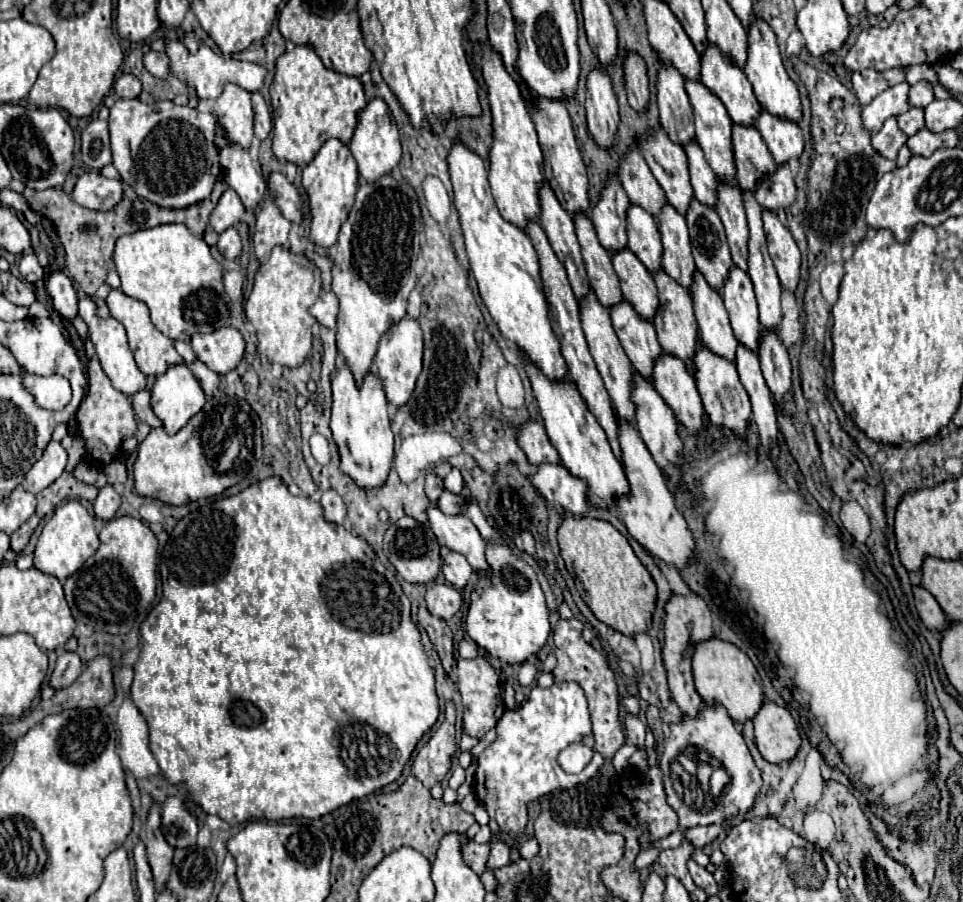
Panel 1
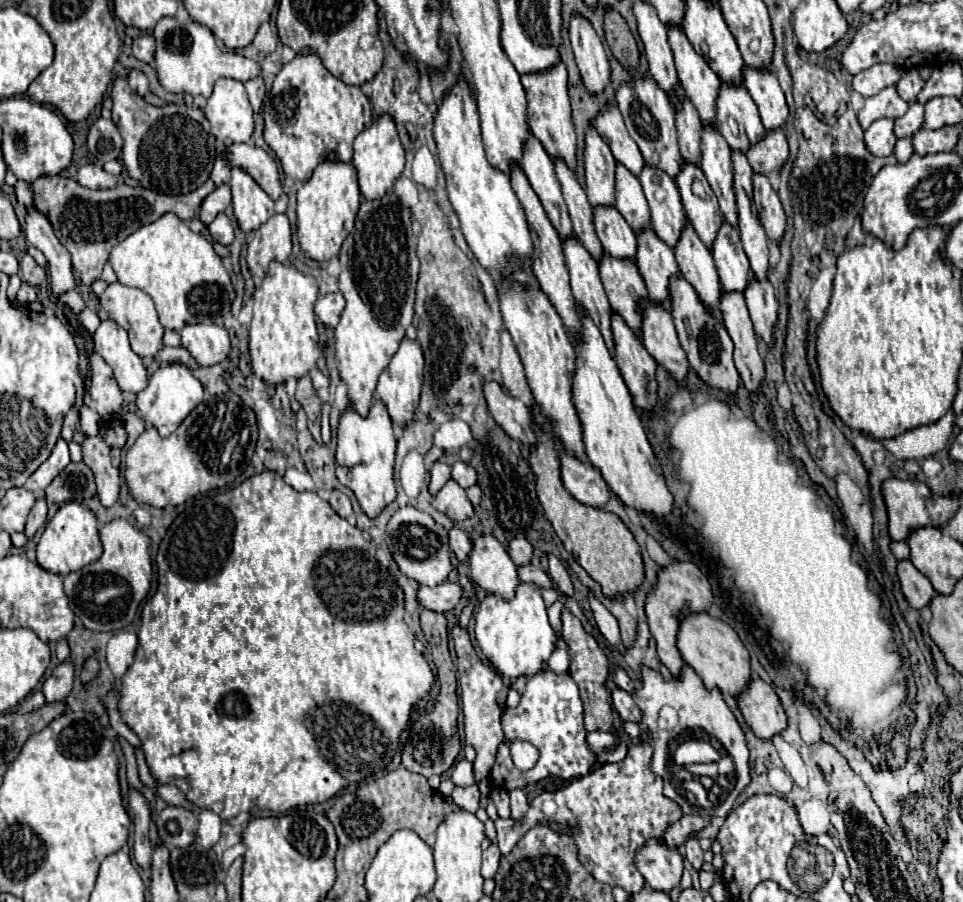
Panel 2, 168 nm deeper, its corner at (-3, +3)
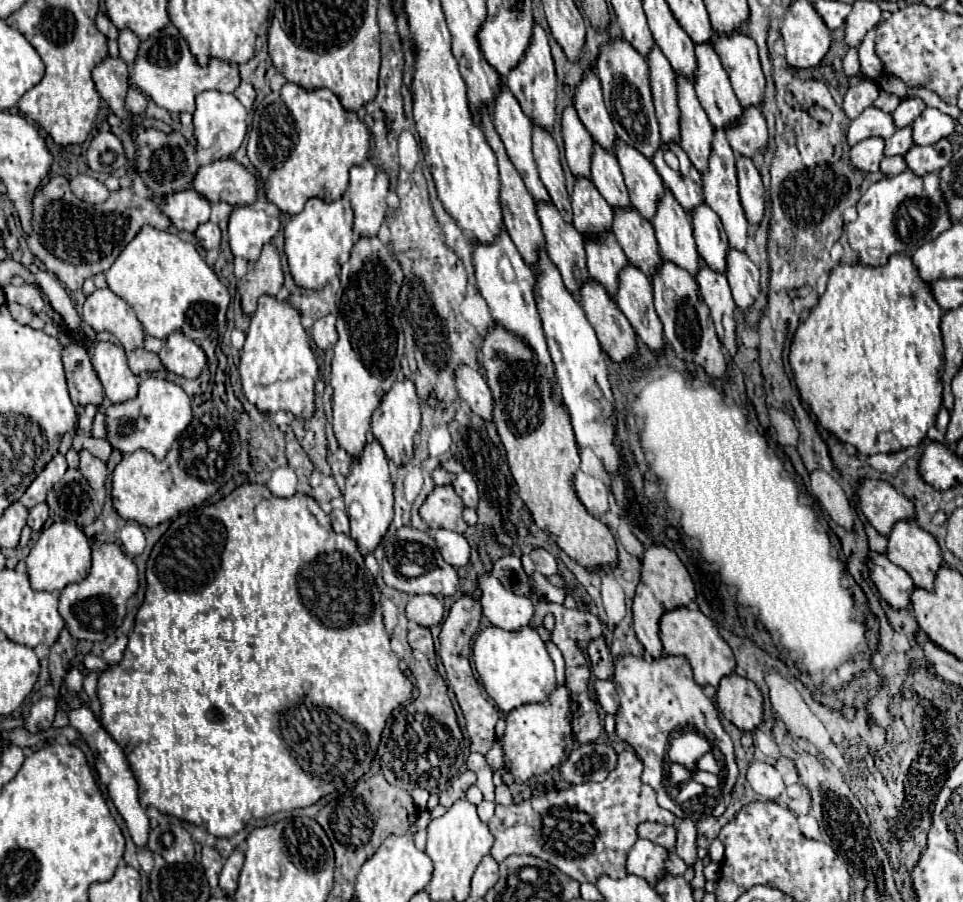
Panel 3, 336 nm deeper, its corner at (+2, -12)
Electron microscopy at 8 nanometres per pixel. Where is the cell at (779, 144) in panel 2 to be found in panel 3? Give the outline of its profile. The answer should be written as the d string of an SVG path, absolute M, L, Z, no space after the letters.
M744 109L742 123L726 131L730 147L736 155L752 159L756 153L766 153L768 147L768 127L760 109Z

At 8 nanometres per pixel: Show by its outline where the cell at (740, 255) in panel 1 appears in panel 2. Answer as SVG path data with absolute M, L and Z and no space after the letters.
M707 124L701 128L701 170L705 172L723 212L723 218L737 226L737 208L733 192L733 168L731 168L731 148L723 140L721 132Z

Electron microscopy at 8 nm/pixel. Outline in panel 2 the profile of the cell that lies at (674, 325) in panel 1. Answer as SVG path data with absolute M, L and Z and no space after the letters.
M645 228L637 234L637 254L635 254L639 272L647 284L649 298L661 304L669 300L669 278L679 272L675 264L673 250L655 236L653 228Z

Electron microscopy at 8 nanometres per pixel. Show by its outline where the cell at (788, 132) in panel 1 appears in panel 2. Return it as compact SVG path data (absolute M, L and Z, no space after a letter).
M743 66L743 84L749 90L751 98L755 100L761 120L767 130L781 128L785 124L785 118L789 114L785 96L779 88L777 76L773 70L767 68L751 68Z

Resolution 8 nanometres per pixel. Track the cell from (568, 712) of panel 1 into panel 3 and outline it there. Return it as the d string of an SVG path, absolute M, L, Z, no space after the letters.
M566 685L556 689L542 703L526 703L506 715L506 731L498 739L504 749L504 767L510 769L518 785L526 783L534 775L544 775L558 769L568 751L574 747L574 735L570 727L570 691Z

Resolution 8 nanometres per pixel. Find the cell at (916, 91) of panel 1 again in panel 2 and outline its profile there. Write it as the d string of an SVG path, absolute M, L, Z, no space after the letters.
M903 68L903 70L901 70L901 78L899 78L899 82L895 84L895 88L897 88L899 96L901 96L905 102L911 104L911 102L917 100L917 94L921 92L923 84L925 84L925 82L919 78L919 74L917 74L915 68Z

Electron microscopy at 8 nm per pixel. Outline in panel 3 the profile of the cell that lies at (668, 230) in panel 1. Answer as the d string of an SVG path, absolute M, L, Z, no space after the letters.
M616 141L616 159L620 163L632 207L648 221L654 219L658 203L664 195L664 183L654 165L636 149Z

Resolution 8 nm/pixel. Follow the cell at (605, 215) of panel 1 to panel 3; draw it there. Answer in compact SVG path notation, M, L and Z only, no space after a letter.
M566 107L562 115L562 137L566 145L566 161L574 177L592 179L590 165L594 153L594 141L582 121L576 115L574 107Z

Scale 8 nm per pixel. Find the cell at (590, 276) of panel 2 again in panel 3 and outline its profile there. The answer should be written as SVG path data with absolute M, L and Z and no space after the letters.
M550 203L536 205L538 219L546 237L546 251L550 261L562 273L564 285L572 295L580 293L580 287L588 281L586 251L582 235L568 223L564 223L558 209Z

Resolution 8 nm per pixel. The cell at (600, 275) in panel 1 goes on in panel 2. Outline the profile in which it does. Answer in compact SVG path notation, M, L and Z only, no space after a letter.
M553 158L553 164L555 164L555 174L561 182L563 198L569 208L573 230L575 230L577 238L581 240L581 244L599 262L603 256L603 246L601 246L601 242L595 234L595 228L593 228L593 212L591 212L591 204L587 200L587 194L579 186L575 172L571 168L567 168L567 162L563 158Z

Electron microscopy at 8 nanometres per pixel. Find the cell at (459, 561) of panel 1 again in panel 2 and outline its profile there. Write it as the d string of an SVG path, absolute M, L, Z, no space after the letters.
M451 528L449 530L449 546L455 552L455 556L463 562L469 556L469 552L471 552L471 538L467 536L465 530Z

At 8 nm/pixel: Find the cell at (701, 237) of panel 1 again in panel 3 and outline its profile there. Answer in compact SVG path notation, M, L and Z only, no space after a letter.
M662 143L660 151L654 155L652 163L656 167L656 171L660 173L664 185L672 191L672 195L676 197L676 201L688 211L692 213L698 205L704 203L704 195L702 195L702 177L700 173L694 169L694 165L690 163L690 159L686 157L686 153L678 147L678 145L672 145L670 149L676 153L678 161L680 161L680 171L684 175L684 179L680 179L680 175L676 171L672 171L666 161L664 161L664 151L662 149L668 149L668 145Z

